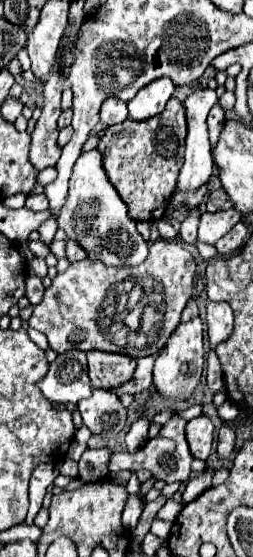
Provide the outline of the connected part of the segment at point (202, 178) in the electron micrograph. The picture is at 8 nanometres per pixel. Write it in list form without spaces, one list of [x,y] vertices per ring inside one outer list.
[[[203,88],[185,98],[185,116],[187,116],[187,148],[185,164],[179,174],[181,190],[195,190],[211,178],[213,158],[211,144],[207,138],[207,114],[217,102],[217,94],[211,88]]]

